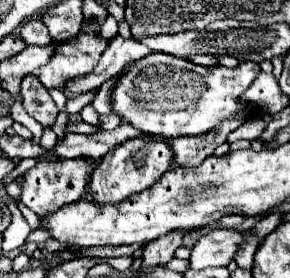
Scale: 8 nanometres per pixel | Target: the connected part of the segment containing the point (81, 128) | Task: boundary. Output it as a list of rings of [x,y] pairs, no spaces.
[[[80,122],[77,124],[69,124],[65,128],[66,133],[78,133],[78,134],[93,134],[100,130],[101,127],[92,126],[90,124],[86,124],[85,122]]]

